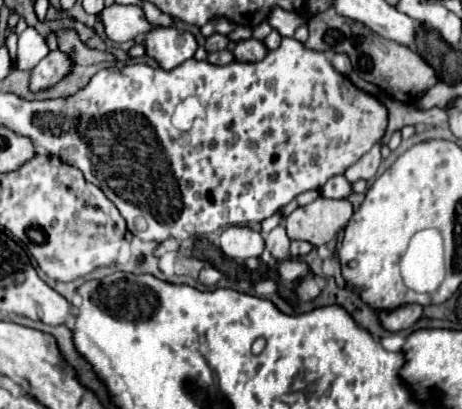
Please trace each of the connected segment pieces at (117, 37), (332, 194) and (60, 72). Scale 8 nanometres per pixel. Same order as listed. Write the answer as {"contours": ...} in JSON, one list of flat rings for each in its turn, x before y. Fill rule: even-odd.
{"contours":[[[113,3,111,7,105,7,105,11,101,13,101,19,105,23,107,37,115,43,137,39,157,27,157,25,151,25,143,9,135,5]],[[345,175,331,177,323,185,323,191,321,191,321,195,327,199,347,199,351,193,353,193,353,189,351,189,351,183,345,179]],[[49,51,47,57,43,57,31,71,31,79,29,79,29,91,31,93,39,93,43,89,51,89,55,87,65,75,71,73,73,67,73,59,61,51]]]}

